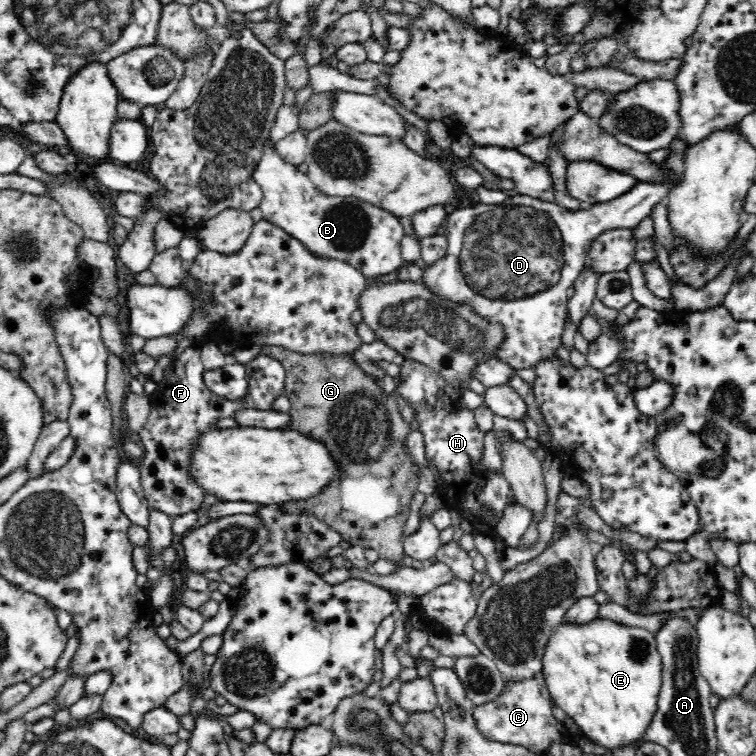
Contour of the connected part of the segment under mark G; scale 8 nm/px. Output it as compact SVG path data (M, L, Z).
M263 346L259 350L260 355L269 356L270 358L274 358L274 360L280 362L282 367L284 367L287 382L286 386L284 386L284 394L289 398L291 402L291 408L289 410L290 417L290 427L292 429L296 429L300 433L304 433L306 435L310 435L310 437L314 437L322 440L322 442L326 443L328 449L330 449L330 453L332 456L336 458L336 464L342 467L342 474L340 474L340 478L336 478L330 486L326 486L318 496L314 496L314 498L310 498L310 500L302 500L301 502L287 502L287 504L282 505L283 508L287 512L292 512L293 514L314 514L320 520L324 521L328 526L331 526L332 529L338 531L342 534L342 538L348 542L350 542L354 546L359 546L362 548L373 548L379 552L379 558L384 558L384 560L388 560L388 562L395 563L395 570L399 571L401 568L404 568L404 558L405 552L403 551L403 540L404 540L404 526L406 524L406 519L409 516L410 510L410 498L412 494L416 491L416 482L418 478L418 470L420 468L414 467L412 463L410 463L410 459L408 459L408 455L406 455L406 449L404 449L404 445L402 445L405 436L410 433L410 427L408 424L404 423L400 418L397 409L397 402L392 399L391 396L387 396L384 391L382 391L382 386L376 384L373 380L371 380L370 376L360 370L355 361L352 358L352 355L348 354L312 354L312 356L304 356L303 354L296 354L295 352L290 352L289 350L284 350L279 346Z

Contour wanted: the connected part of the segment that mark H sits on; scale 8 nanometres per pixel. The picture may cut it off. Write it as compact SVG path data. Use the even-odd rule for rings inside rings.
M377 340L371 344L362 343L359 349L372 362L386 360L398 366L400 376L397 378L400 382L396 383L394 392L412 407L413 418L418 422L417 430L422 434L427 466L438 472L437 493L447 503L449 511L458 512L466 522L476 529L481 529L481 532L491 538L492 542L496 542L495 550L500 556L502 551L511 546L502 540L496 526L504 518L505 513L511 507L517 506L519 502L514 497L514 491L504 475L482 463L485 431L478 429L474 411L464 406L461 388L450 385L438 372L400 354L384 341ZM487 513L492 513L491 523L486 521L489 517Z

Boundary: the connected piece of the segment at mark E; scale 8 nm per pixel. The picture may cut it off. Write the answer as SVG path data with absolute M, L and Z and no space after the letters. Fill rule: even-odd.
M608 618L585 623L562 621L552 629L540 674L556 706L576 721L580 735L612 751L646 734L661 685L661 660L655 633Z

